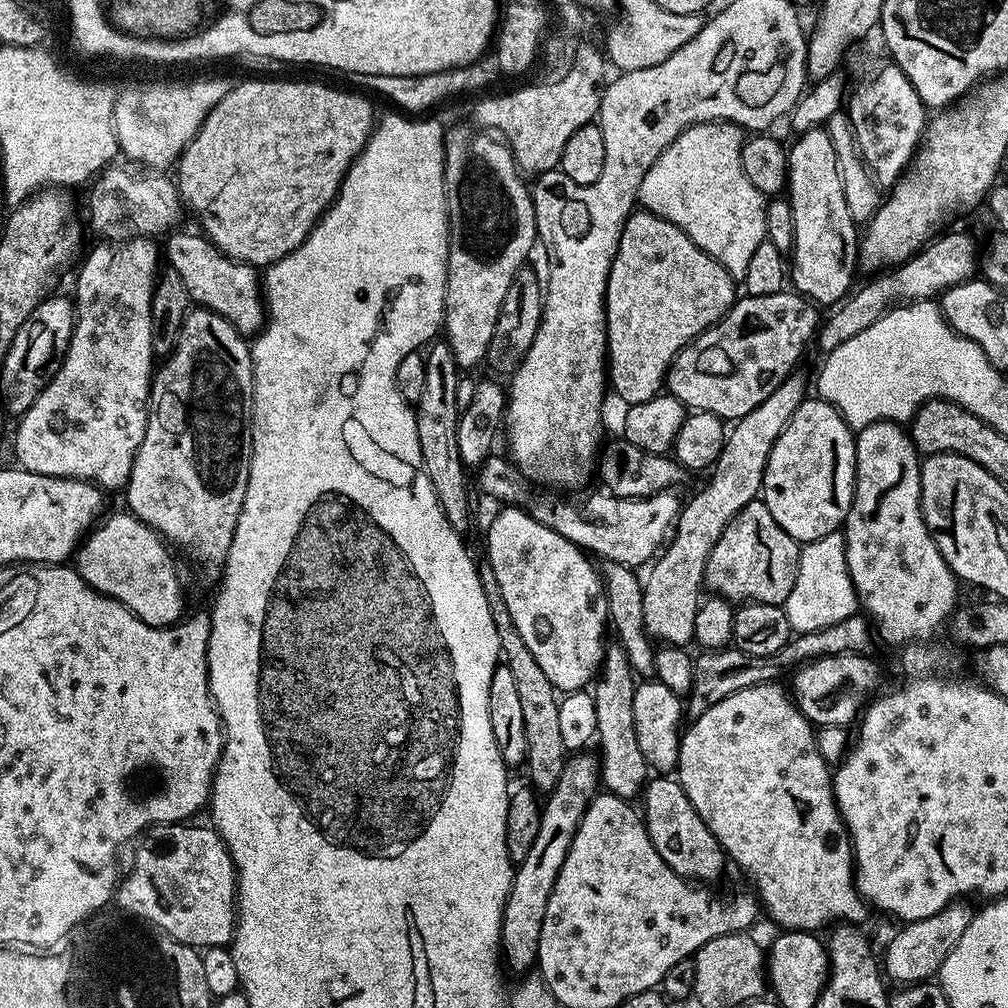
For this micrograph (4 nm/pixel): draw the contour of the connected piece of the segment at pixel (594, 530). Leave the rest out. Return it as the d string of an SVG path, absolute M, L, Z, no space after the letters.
M499 454L489 456L479 465L478 472L480 488L486 495L496 495L498 499L504 500L500 502L508 506L522 506L535 520L562 534L562 538L566 538L585 553L593 557L600 556L601 561L613 560L625 564L633 570L639 569L639 564L647 565L661 551L682 507L682 500L672 490L643 496L637 500L605 494L603 491L596 492L585 500L563 500L560 497L563 495L560 494L528 496L529 485L522 479L519 471L514 470L513 465L511 468Z

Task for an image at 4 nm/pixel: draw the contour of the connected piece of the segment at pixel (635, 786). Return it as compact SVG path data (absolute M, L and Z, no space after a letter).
M612 642L604 649L604 659L600 661L600 670L591 689L594 698L594 710L598 714L596 740L600 744L598 767L600 782L605 793L621 796L631 801L632 796L639 797L650 779L650 769L642 750L638 746L638 734L634 730L634 694L637 677L634 675L630 660L622 644Z

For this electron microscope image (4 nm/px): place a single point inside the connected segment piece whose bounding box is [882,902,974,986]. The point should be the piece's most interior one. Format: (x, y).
(915, 955)

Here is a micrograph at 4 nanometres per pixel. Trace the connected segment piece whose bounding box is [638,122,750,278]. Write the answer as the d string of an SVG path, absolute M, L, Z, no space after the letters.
M713 122L694 124L685 128L674 143L650 166L650 170L640 183L639 203L647 211L662 217L666 222L678 226L710 258L714 258L722 267L728 264L726 271L733 278L742 278L746 274L744 264L750 262L748 256L748 236L732 236L732 184L740 184L742 158L740 151L744 145L745 133L736 124Z

